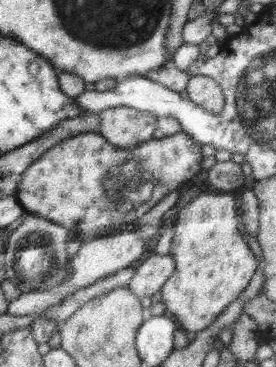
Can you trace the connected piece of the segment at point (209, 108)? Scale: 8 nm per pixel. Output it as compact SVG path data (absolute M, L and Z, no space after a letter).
M192 75L185 89L188 99L206 112L218 113L224 108L226 97L223 89L208 76Z

